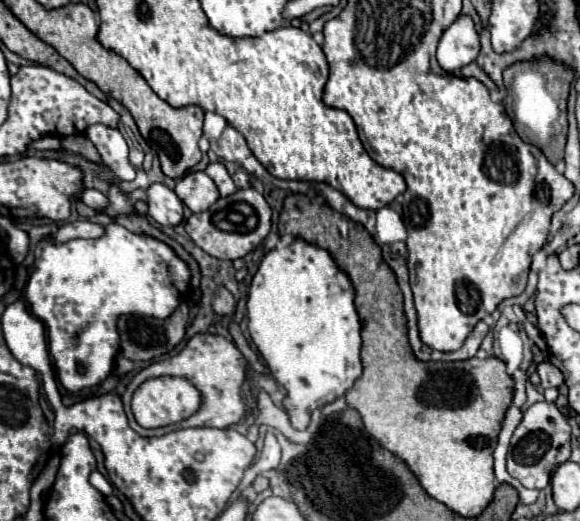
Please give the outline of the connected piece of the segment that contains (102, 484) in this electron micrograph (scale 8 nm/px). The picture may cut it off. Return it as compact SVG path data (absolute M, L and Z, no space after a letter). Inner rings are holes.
M94 470L94 472L90 474L90 484L92 484L98 492L102 492L104 496L110 496L110 494L112 494L112 484L110 484L98 470Z

